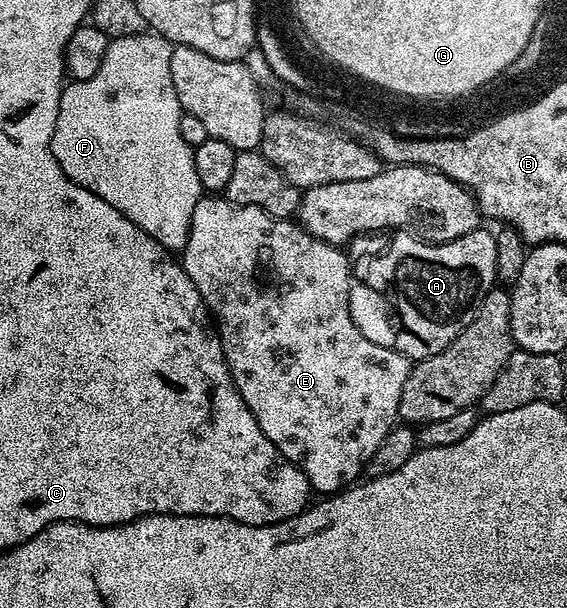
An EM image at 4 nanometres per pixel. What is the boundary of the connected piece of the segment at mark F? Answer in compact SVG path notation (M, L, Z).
M145 31L125 37L112 37L106 47L106 59L102 59L102 67L98 67L98 71L94 71L94 75L90 75L90 79L69 80L65 84L58 103L58 123L54 123L50 152L52 158L58 163L58 167L62 167L62 171L66 171L66 175L74 183L86 187L86 191L98 195L98 199L106 199L106 203L110 203L110 207L118 207L118 211L122 211L122 215L126 215L126 219L130 219L130 223L142 227L142 231L146 231L146 235L153 237L163 249L183 251L186 247L186 239L190 235L194 207L198 207L202 190L198 183L198 170L194 167L193 146L188 145L186 139L182 139L182 134L178 132L182 110L178 103L178 95L174 91L174 79L170 79L170 55L173 48L172 42L167 41L165 37L161 37L155 31Z

